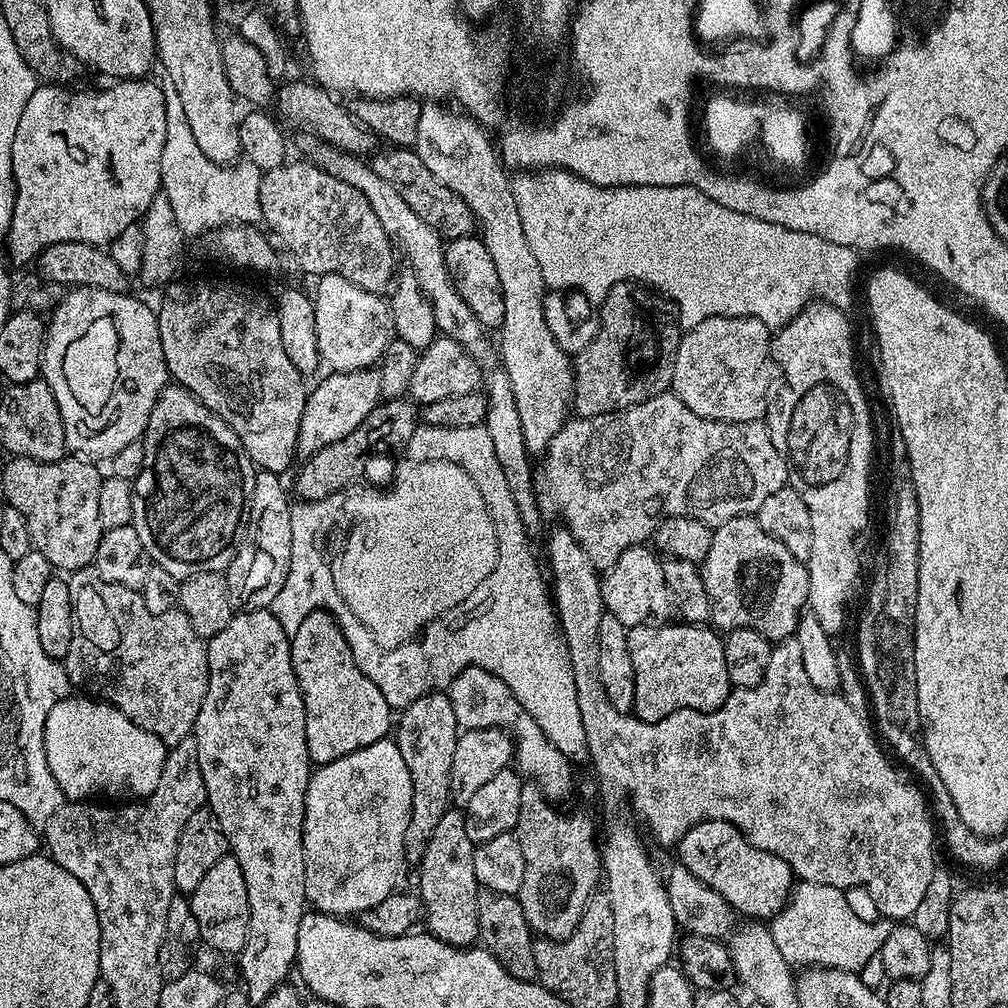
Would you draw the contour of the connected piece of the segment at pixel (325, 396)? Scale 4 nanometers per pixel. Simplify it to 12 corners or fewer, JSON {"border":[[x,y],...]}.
{"border":[[375,367],[308,393],[297,457],[346,438],[382,403]]}

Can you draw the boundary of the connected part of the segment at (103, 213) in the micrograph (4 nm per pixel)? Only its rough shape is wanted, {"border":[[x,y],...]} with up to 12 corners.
{"border":[[45,83],[7,259],[108,246],[161,195],[166,92]]}

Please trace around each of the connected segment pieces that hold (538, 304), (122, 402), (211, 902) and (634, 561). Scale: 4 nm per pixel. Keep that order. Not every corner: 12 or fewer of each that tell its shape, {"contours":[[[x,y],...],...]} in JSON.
{"contours":[[[423,105],[414,151],[476,215],[498,266],[502,370],[528,451],[574,404],[574,360],[512,181],[479,119]],[[73,287],[42,378],[66,442],[110,458],[170,380],[156,318],[124,290]],[[271,610],[207,641],[194,735],[228,843],[190,893],[260,1006],[289,979],[314,768]],[[627,548],[600,582],[605,613],[627,629],[670,608],[661,557]]]}

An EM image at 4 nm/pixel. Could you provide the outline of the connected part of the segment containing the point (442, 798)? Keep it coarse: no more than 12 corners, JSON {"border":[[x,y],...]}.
{"border":[[447,691],[410,702],[394,739],[414,798],[404,858],[419,865],[449,811],[458,725]]}

